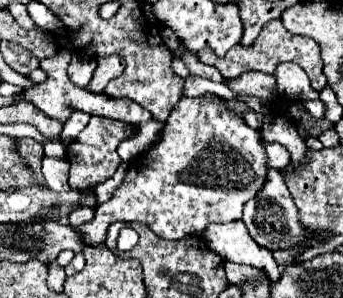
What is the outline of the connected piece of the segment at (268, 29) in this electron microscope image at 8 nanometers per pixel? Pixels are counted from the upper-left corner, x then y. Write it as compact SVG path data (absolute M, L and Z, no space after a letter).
M270 21L262 27L260 35L256 37L254 45L250 47L242 47L242 45L234 45L226 57L214 57L214 53L210 53L210 49L202 49L202 53L198 53L198 59L202 63L208 63L208 65L214 65L224 79L232 79L232 77L238 77L240 73L244 71L250 71L250 69L256 69L256 71L266 71L266 73L274 73L276 65L282 63L282 61L292 61L292 63L298 63L310 77L310 83L316 91L322 91L326 87L326 77L322 73L322 57L320 57L320 49L318 45L310 39L310 37L302 37L302 35L292 35L290 31L284 29L282 21Z

